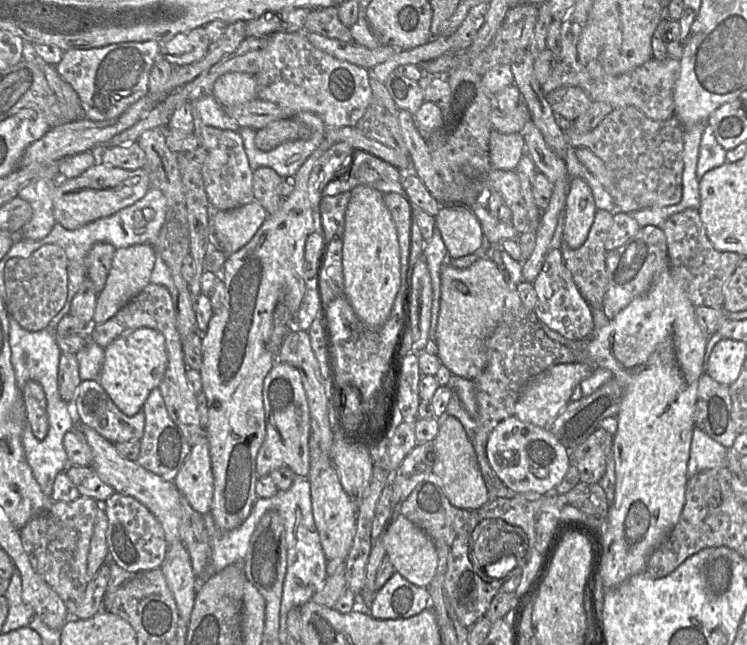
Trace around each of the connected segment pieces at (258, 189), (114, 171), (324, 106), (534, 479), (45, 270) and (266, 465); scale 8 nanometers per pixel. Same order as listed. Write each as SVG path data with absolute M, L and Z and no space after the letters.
M260 167L253 171L254 201L259 202L268 215L277 212L282 204L281 182L282 178L270 167Z
M96 164L73 179L60 179L53 196L55 222L73 231L88 223L109 217L123 208L141 200L151 188L149 177L143 168L124 170Z
M304 31L278 32L269 35L263 66L253 76L257 83L257 98L279 106L285 117L294 117L302 111L315 113L322 118L326 128L355 127L371 102L370 70L338 60L315 48L306 39Z
M510 416L490 433L487 446L489 464L512 493L553 493L571 465L570 452L548 427L539 427Z
M54 244L43 245L28 258L10 259L4 269L7 311L25 330L37 332L49 327L50 321L62 310L68 295L68 258L65 251Z
M276 362L263 384L263 405L266 436L257 453L258 478L286 466L301 477L308 477L310 470L309 436L310 415L305 389L299 371L285 362Z

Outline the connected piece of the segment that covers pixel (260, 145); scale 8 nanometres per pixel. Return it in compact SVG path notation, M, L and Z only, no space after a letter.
M283 118L258 130L255 145L261 151L270 151L284 142L297 139L306 140L310 136L309 127L294 118Z

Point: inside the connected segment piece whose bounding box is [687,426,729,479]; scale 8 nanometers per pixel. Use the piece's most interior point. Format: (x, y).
(705, 453)

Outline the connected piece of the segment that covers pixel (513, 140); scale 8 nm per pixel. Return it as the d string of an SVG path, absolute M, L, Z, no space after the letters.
M492 130L489 158L493 169L515 171L525 152L525 141L520 133L504 134Z

